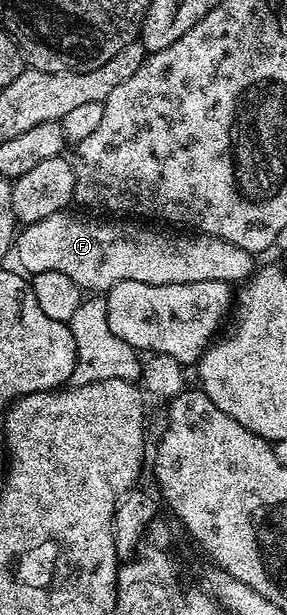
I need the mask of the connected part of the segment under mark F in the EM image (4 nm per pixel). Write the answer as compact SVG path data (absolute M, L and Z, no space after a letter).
M61 210L52 216L44 216L44 220L21 227L16 238L16 258L18 254L22 261L21 269L27 275L64 272L64 276L76 280L83 291L109 292L117 282L124 280L140 280L144 284L192 284L220 280L238 284L256 269L255 255L228 244L226 240L197 232L161 234L158 230L133 226L130 220L105 222L102 218L81 218L70 213Z

